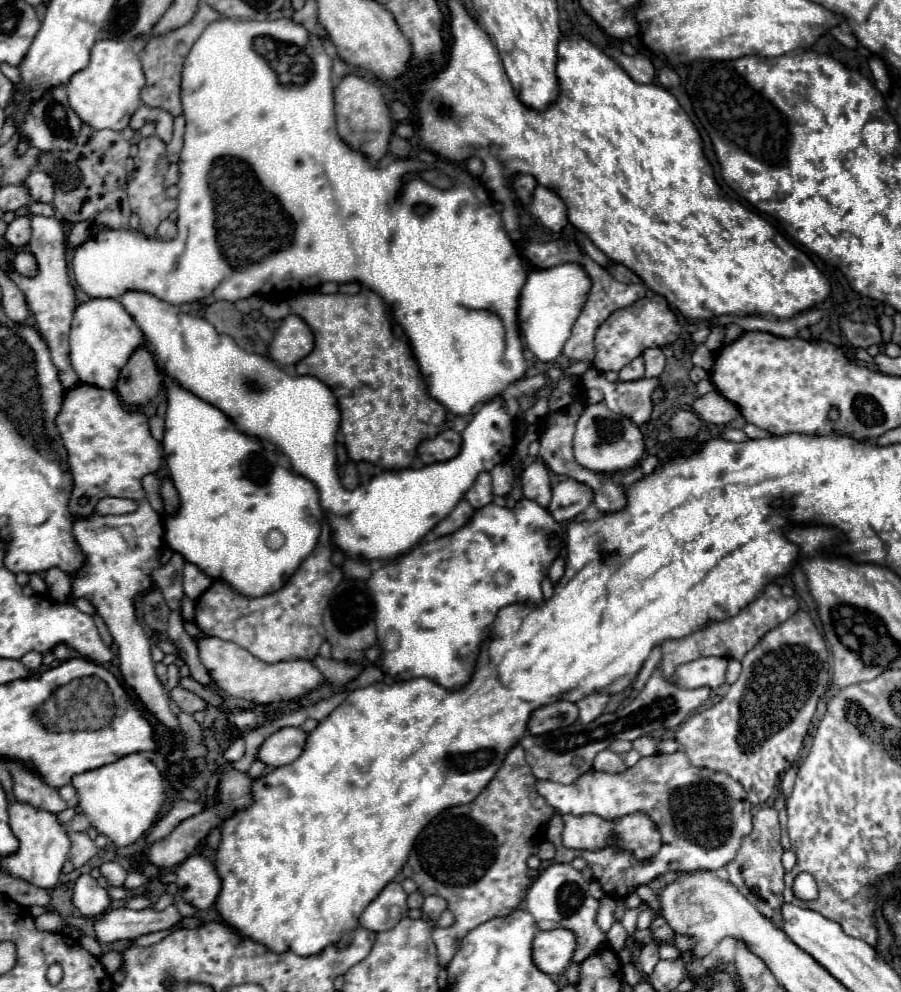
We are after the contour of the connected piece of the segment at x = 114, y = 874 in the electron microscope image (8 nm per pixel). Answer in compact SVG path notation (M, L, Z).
M112 862L112 868L100 868L100 872L112 886L124 886L126 882L126 870L116 862Z

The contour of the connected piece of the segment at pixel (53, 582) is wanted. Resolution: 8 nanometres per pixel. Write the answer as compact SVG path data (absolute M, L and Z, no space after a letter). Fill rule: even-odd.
M50 568L50 570L46 570L44 580L48 584L50 596L58 602L66 602L66 596L70 594L70 576L66 572L62 572L60 568Z

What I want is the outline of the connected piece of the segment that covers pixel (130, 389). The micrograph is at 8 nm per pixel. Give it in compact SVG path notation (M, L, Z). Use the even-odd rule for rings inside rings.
M142 344L134 350L128 364L122 368L116 392L126 404L146 406L156 396L160 386L162 382L158 376L156 362L150 350Z

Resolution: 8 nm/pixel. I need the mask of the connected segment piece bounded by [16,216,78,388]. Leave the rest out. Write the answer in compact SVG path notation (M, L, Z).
M32 216L32 238L28 242L30 252L34 254L36 262L38 262L38 274L24 280L24 282L16 282L16 286L24 292L26 302L36 318L38 324L38 332L42 334L42 338L46 340L54 366L62 372L62 384L64 388L72 388L74 384L78 384L78 376L70 366L70 348L68 348L68 334L70 334L70 324L72 324L72 316L74 316L74 308L76 308L76 292L70 284L68 278L68 264L66 264L66 234L62 228L62 222L58 218L44 218L44 216Z

